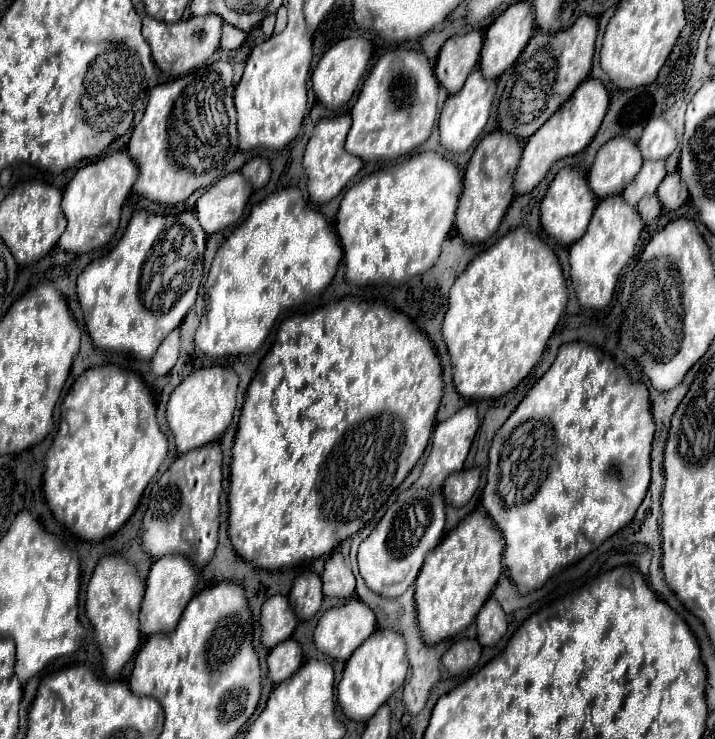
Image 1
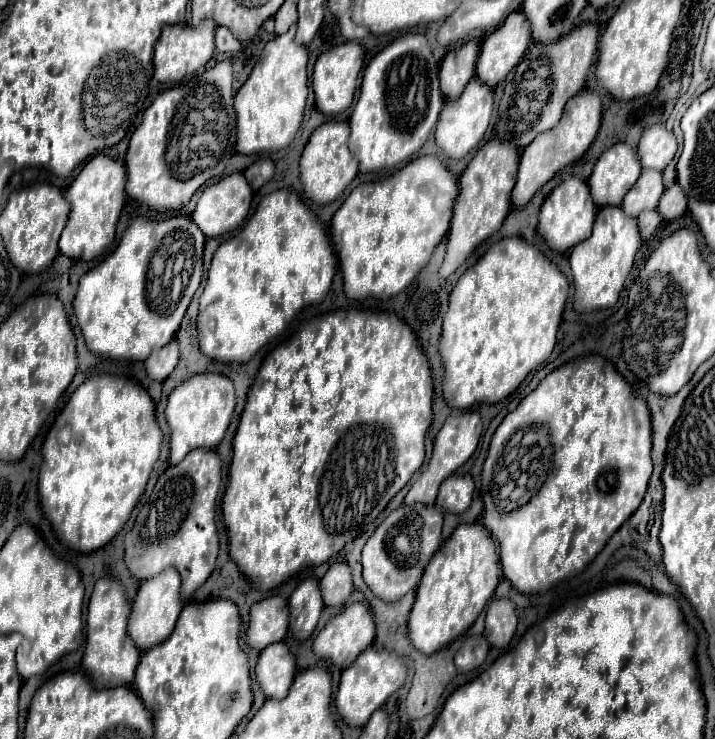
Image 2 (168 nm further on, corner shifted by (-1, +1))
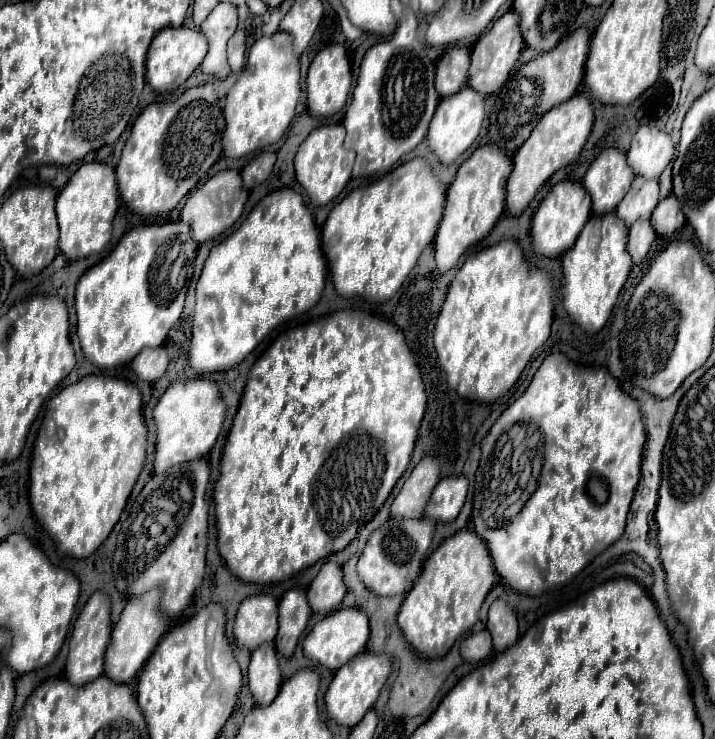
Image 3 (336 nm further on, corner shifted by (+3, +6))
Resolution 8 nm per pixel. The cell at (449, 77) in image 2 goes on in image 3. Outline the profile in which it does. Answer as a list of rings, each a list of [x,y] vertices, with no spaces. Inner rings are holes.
[[[454,46],[446,50],[436,68],[436,90],[442,98],[456,94],[466,84],[468,66],[470,50],[466,46]]]

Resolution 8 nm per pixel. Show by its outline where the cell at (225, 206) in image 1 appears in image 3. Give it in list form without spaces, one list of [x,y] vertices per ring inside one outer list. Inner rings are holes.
[[[224,170],[218,172],[216,176],[212,176],[206,184],[202,184],[200,188],[192,190],[184,208],[182,208],[182,216],[180,220],[186,222],[192,228],[192,236],[198,244],[212,240],[216,236],[220,236],[224,230],[232,228],[236,224],[236,220],[242,216],[244,212],[244,204],[248,198],[248,190],[242,184],[240,172],[238,170]]]

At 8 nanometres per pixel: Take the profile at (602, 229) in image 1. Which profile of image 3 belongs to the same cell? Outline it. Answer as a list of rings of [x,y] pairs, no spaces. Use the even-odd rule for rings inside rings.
[[[616,214],[592,216],[580,232],[574,248],[562,256],[562,306],[570,314],[570,318],[588,334],[596,334],[604,328],[606,320],[614,310],[620,290],[626,284],[632,268],[626,242],[628,228],[620,222]]]

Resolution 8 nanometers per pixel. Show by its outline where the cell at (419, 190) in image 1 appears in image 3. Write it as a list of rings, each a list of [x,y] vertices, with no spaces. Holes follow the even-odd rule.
[[[414,158],[384,178],[352,190],[336,204],[322,230],[322,250],[336,292],[368,302],[390,300],[416,266],[422,250],[434,240],[444,196],[446,188],[436,180],[430,164]]]

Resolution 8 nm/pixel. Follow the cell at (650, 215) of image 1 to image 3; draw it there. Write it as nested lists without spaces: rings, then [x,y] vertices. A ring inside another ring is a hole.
[[[638,220],[634,226],[630,226],[628,252],[630,252],[634,264],[640,264],[646,260],[654,238],[656,238],[656,232],[654,232],[650,220]]]

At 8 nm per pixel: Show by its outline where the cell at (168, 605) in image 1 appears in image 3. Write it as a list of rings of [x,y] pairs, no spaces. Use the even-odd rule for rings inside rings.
[[[150,590],[144,596],[130,598],[120,614],[120,620],[114,624],[110,646],[106,650],[106,662],[104,662],[104,674],[108,678],[114,678],[114,682],[128,684],[140,672],[140,668],[156,648],[160,636],[164,634],[168,618],[158,610],[158,594],[160,590]]]

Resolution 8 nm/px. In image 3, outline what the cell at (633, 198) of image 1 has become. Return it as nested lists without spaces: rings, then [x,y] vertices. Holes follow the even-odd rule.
[[[636,176],[632,188],[618,204],[616,216],[626,226],[632,226],[638,218],[650,218],[656,204],[658,204],[658,180],[646,180],[642,176]]]

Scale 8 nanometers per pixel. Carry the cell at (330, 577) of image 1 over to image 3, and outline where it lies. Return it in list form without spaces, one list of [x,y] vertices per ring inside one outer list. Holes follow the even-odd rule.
[[[326,562],[308,588],[308,602],[312,612],[328,614],[342,602],[346,586],[342,580],[342,568],[336,562]]]

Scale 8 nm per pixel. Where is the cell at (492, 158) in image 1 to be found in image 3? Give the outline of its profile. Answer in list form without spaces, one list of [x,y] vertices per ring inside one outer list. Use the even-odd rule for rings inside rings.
[[[494,144],[476,148],[472,156],[458,168],[458,174],[446,192],[444,216],[440,220],[440,226],[434,238],[436,266],[440,274],[454,268],[470,244],[476,244],[486,234],[490,234],[490,230],[494,228],[494,224],[504,212],[506,180],[510,172],[512,172],[512,160],[508,158],[506,152],[502,152]]]

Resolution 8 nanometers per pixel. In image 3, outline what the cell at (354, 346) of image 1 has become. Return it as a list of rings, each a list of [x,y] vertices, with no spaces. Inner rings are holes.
[[[338,310],[316,322],[296,326],[294,340],[290,340],[290,344],[278,342],[272,348],[269,346],[256,360],[248,374],[238,412],[234,416],[234,424],[226,438],[226,446],[220,462],[220,478],[212,494],[216,506],[218,552],[224,558],[228,570],[244,582],[274,584],[288,580],[296,572],[312,566],[314,562],[326,558],[332,552],[344,550],[356,538],[358,530],[374,518],[374,514],[386,502],[392,488],[408,468],[424,410],[426,410],[426,390],[420,376],[420,368],[410,348],[406,346],[402,330],[384,318],[360,310]]]

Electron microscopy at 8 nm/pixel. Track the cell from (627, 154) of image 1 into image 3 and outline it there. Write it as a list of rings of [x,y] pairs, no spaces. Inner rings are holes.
[[[616,148],[604,150],[588,168],[584,188],[592,198],[592,214],[610,214],[630,188],[634,172],[626,162],[626,154]]]

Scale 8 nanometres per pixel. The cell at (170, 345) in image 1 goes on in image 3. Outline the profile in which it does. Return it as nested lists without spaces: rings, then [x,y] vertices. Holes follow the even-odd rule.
[[[164,346],[160,348],[150,348],[150,350],[142,350],[134,360],[132,360],[132,370],[138,374],[138,378],[142,378],[144,382],[156,382],[168,366],[168,352]]]

